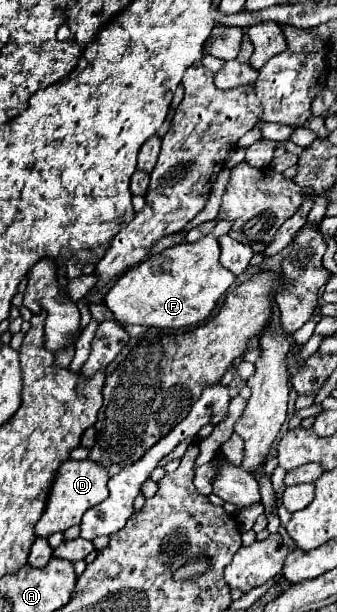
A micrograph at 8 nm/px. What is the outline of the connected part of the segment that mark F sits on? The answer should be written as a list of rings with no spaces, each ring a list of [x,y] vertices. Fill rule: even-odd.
[[[209,234],[195,244],[181,242],[167,248],[123,274],[107,294],[107,308],[121,324],[155,328],[189,328],[201,324],[217,306],[217,300],[235,282],[235,276],[219,262],[219,244]]]

